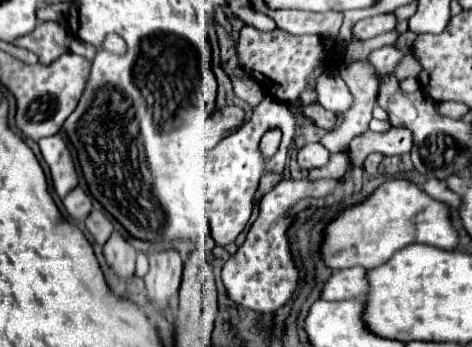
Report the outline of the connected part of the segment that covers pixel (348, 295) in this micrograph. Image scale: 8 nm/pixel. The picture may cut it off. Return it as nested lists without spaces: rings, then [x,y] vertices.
[[[352,267],[352,269],[340,269],[332,271],[328,281],[322,287],[320,299],[328,301],[342,301],[342,299],[358,299],[366,303],[366,271],[362,267]]]

